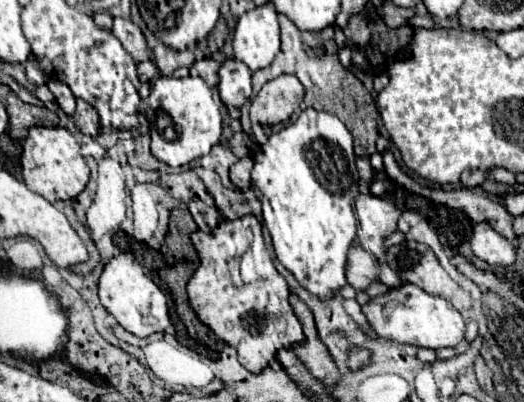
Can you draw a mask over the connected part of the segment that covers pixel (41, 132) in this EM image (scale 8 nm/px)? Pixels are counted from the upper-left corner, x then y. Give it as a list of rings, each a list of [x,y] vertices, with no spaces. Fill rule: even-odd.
[[[34,126],[30,128],[30,134],[26,136],[22,148],[24,148],[20,158],[22,176],[32,192],[38,192],[50,202],[56,202],[56,200],[72,200],[84,190],[90,178],[90,168],[84,162],[84,156],[80,154],[80,144],[66,128]]]

